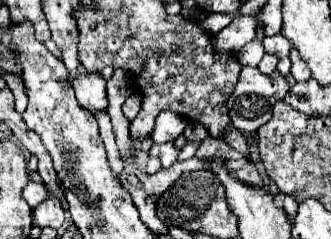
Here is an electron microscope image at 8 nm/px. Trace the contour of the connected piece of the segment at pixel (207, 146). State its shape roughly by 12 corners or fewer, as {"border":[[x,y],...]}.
{"border":[[205,137],[195,153],[199,159],[241,159],[223,139]]}

